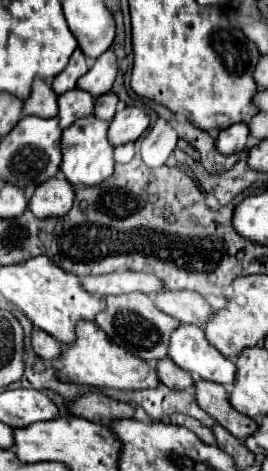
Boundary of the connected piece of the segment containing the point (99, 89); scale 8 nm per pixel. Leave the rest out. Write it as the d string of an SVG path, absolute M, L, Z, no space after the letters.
M108 49L106 53L102 53L102 57L94 61L90 71L78 81L76 87L92 93L94 97L100 97L102 93L108 93L112 89L116 75L118 75L118 59L114 51Z

